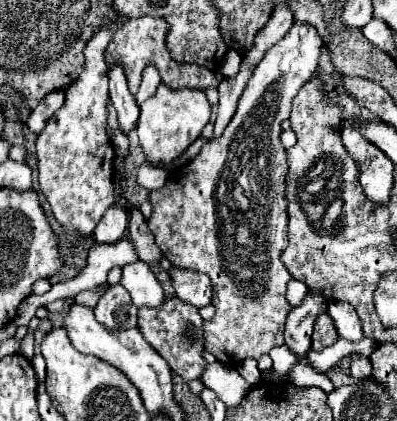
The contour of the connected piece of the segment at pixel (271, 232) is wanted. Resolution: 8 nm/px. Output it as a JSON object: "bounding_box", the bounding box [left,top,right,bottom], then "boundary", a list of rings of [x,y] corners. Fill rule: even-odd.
{"bounding_box":[149,21,323,367],"boundary":[[[295,21],[289,33],[275,43],[255,67],[255,73],[239,99],[239,107],[223,135],[203,145],[201,153],[193,161],[181,169],[173,169],[167,183],[149,193],[149,201],[153,203],[149,229],[153,231],[163,255],[179,269],[209,275],[213,283],[213,305],[217,315],[203,327],[205,349],[227,367],[239,367],[247,357],[259,359],[263,353],[269,353],[273,347],[283,343],[285,317],[291,311],[291,305],[285,299],[285,289],[291,275],[279,259],[287,243],[287,155],[279,141],[279,133],[281,121],[289,119],[293,97],[301,85],[313,77],[321,51],[323,39],[317,29],[309,23]]]}

